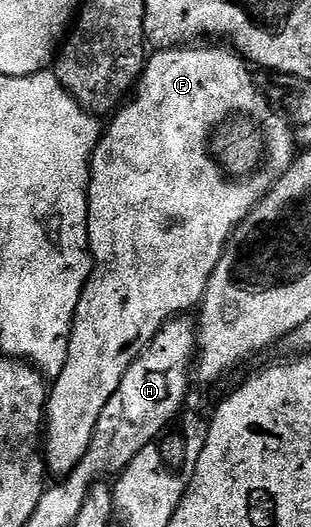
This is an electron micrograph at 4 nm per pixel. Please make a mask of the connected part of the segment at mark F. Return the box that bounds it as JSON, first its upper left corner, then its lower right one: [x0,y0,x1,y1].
[43,47,295,475]

